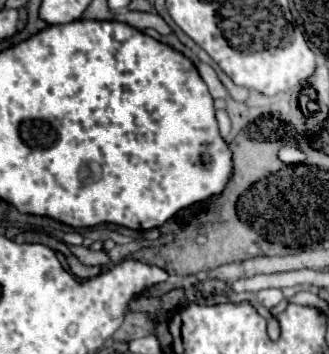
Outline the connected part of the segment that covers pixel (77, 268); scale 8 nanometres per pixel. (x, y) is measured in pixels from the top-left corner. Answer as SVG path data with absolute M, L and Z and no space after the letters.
M74 255L68 257L68 265L70 265L72 273L74 273L76 277L80 277L80 279L90 279L90 277L94 277L94 275L100 273L100 267L86 267L86 265L82 265Z

